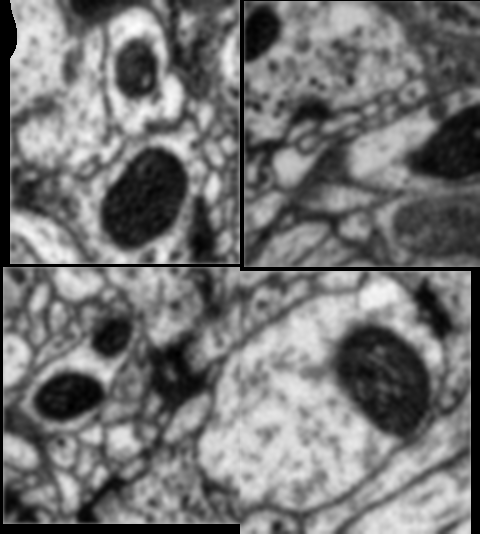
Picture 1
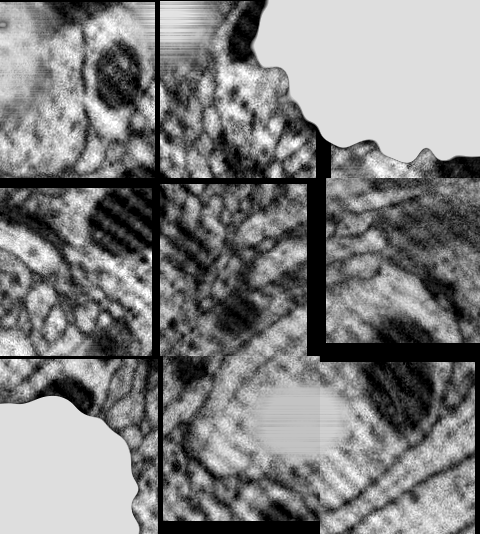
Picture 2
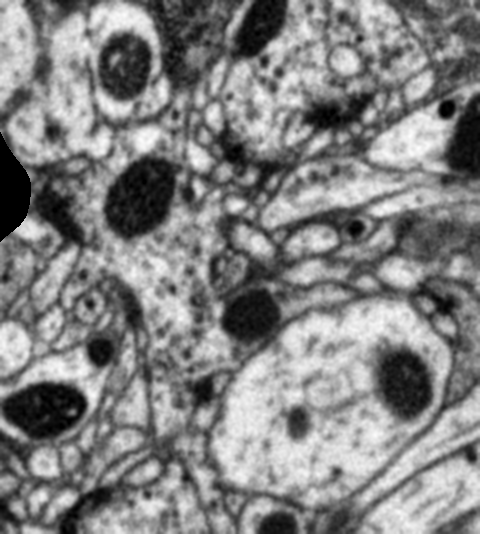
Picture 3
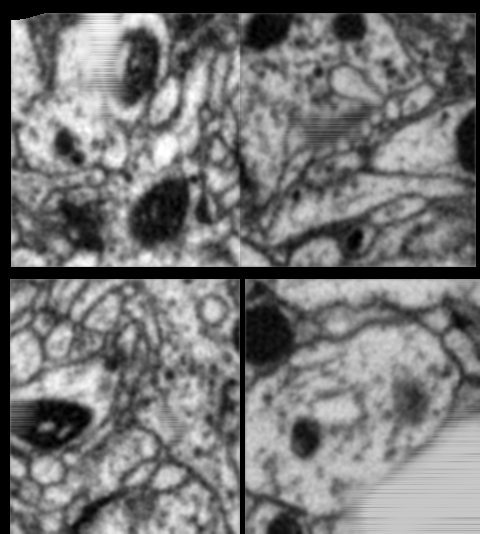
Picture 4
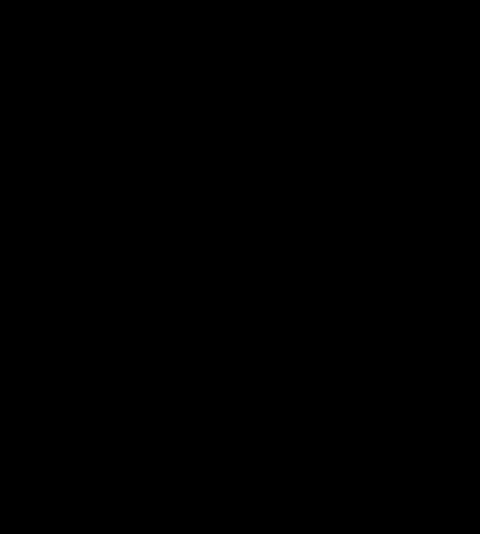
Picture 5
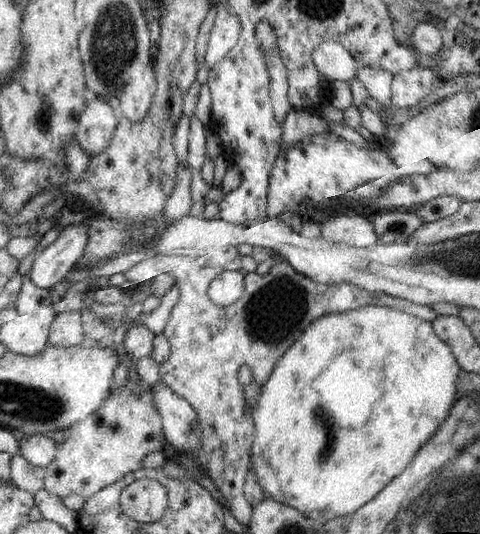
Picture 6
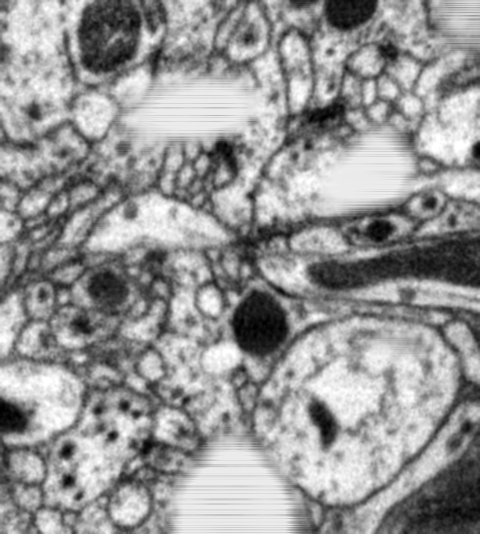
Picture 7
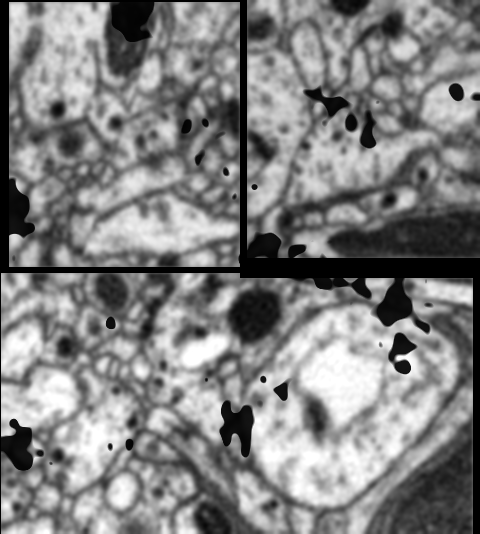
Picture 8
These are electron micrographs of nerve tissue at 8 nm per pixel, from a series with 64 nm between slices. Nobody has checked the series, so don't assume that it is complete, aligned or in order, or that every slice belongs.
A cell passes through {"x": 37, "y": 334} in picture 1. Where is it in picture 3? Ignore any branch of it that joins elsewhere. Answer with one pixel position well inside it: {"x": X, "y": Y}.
{"x": 45, "y": 291}

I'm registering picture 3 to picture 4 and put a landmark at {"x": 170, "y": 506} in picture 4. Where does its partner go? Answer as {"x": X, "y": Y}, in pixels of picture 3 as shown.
{"x": 150, "y": 499}

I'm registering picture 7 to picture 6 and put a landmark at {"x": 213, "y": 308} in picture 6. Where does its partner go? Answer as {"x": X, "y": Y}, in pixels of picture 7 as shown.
{"x": 204, "y": 322}

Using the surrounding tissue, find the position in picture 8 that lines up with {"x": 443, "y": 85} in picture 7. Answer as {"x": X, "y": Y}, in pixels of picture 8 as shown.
{"x": 441, "y": 59}

